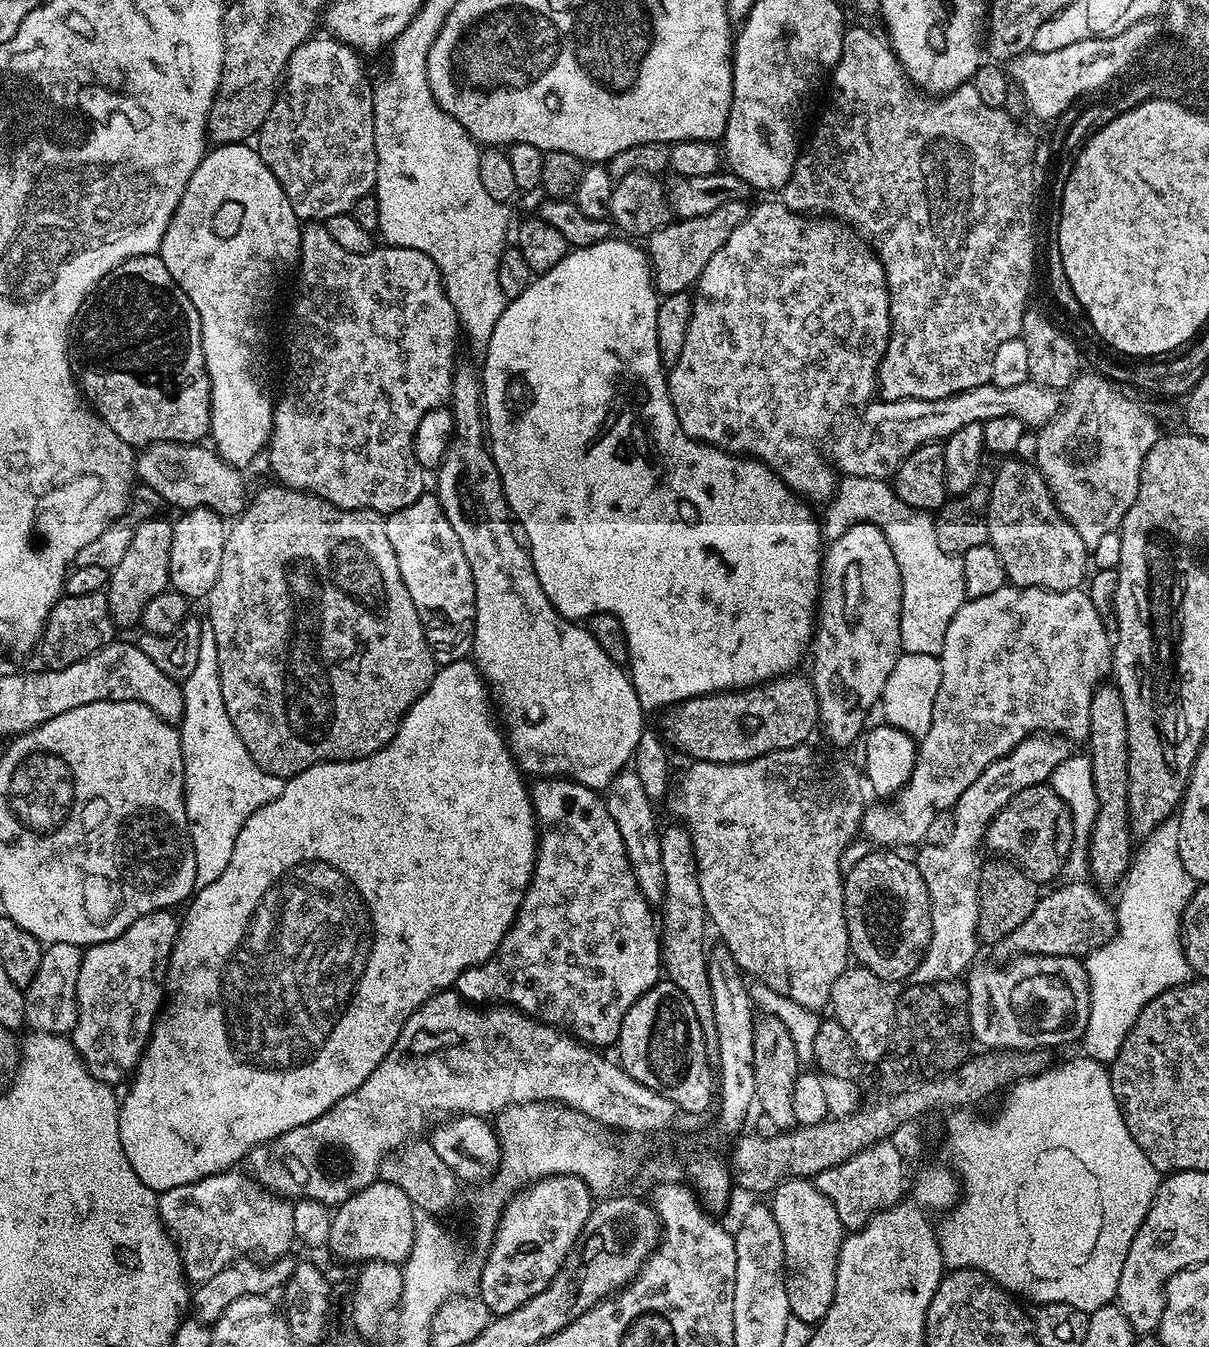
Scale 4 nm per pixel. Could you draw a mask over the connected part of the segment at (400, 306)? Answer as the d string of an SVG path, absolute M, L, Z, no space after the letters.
M312 222L300 233L300 258L296 276L296 305L288 320L288 341L284 344L284 360L288 363L288 381L284 393L278 396L272 410L272 432L268 436L266 457L272 472L279 483L286 488L297 488L300 492L310 492L321 496L339 508L368 508L371 512L391 514L410 506L425 495L425 469L420 467L414 454L414 434L422 414L435 408L445 407L452 399L452 380L456 373L456 339L461 339L460 319L444 290L438 266L422 250L393 248L391 246L373 247L366 254L350 254L342 250L334 238L330 238L327 227L320 222Z

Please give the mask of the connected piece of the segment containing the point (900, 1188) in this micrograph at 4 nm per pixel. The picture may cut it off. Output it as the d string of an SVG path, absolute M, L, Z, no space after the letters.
M891 1139L881 1140L854 1154L854 1158L830 1170L822 1170L814 1177L814 1183L820 1193L830 1198L834 1210L838 1210L838 1218L844 1229L855 1230L866 1227L879 1212L900 1203L905 1195L904 1164L906 1157L893 1146Z

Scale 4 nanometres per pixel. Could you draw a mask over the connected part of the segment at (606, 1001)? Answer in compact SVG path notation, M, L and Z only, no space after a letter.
M540 778L535 783L536 785L534 783L531 785L530 795L538 825L538 851L536 865L532 871L532 880L528 883L528 889L522 898L522 906L518 910L515 922L502 938L497 952L484 964L464 969L461 976L456 979L454 991L469 1004L516 1008L544 1024L567 1030L581 1044L604 1050L607 1044L615 1045L619 1041L620 1027L630 1006L634 1006L634 1002L638 1002L638 998L642 998L642 994L646 994L661 979L661 933L658 931L658 920L655 915L652 917L653 905L649 904L636 884L634 870L630 866L626 854L626 846L622 842L622 834L618 834L618 826L614 826L614 818L610 818L610 810L605 797L597 789L587 788L578 781L567 778Z

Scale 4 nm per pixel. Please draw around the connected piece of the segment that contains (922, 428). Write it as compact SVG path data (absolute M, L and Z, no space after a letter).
M1028 379L1022 382L1022 386L998 386L989 382L937 400L880 398L865 404L857 415L861 416L853 424L846 425L844 429L841 427L831 437L826 456L837 473L887 481L895 477L900 463L911 452L924 444L947 440L950 434L962 430L962 426L970 426L970 422L984 425L990 418L1009 416L1021 420L1025 429L1039 430L1059 414L1062 407L1060 396L1061 393L1057 389L1047 388Z

